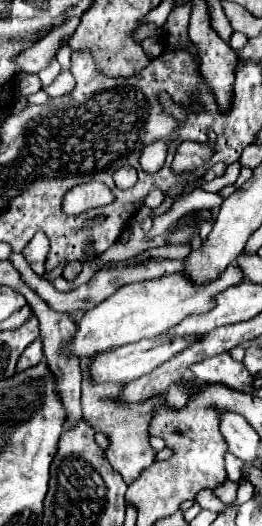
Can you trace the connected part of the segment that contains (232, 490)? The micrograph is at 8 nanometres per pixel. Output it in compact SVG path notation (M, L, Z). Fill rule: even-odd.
M226 480L220 488L216 488L214 490L214 494L224 502L224 504L232 504L234 500L236 500L236 490L238 490L238 484L234 484L234 482L230 482L230 480Z

